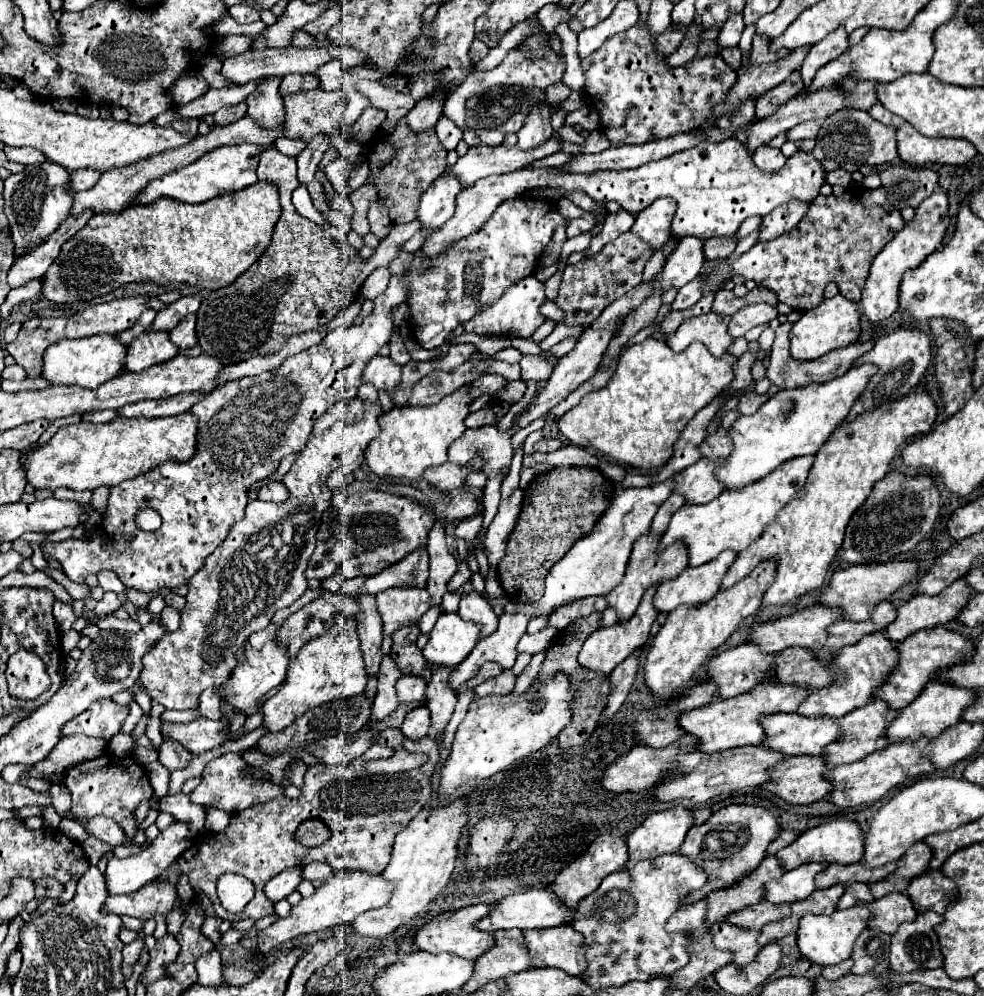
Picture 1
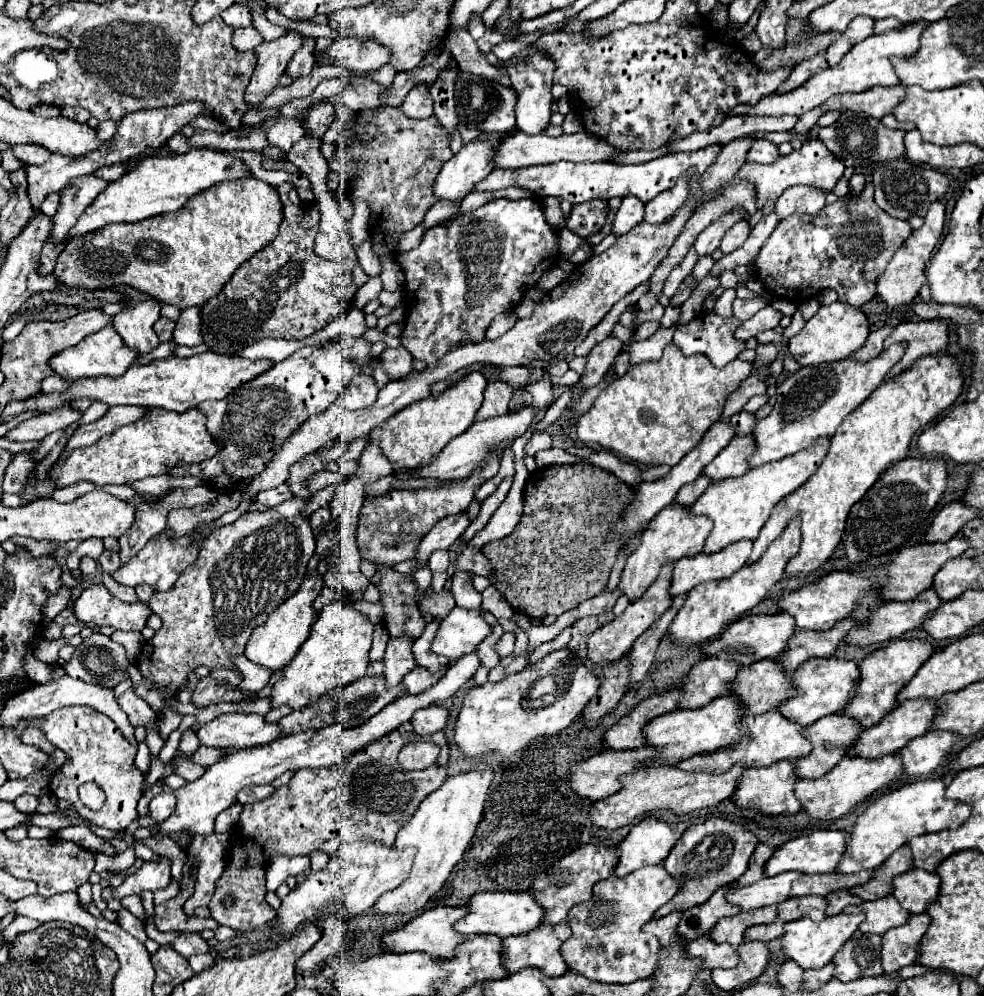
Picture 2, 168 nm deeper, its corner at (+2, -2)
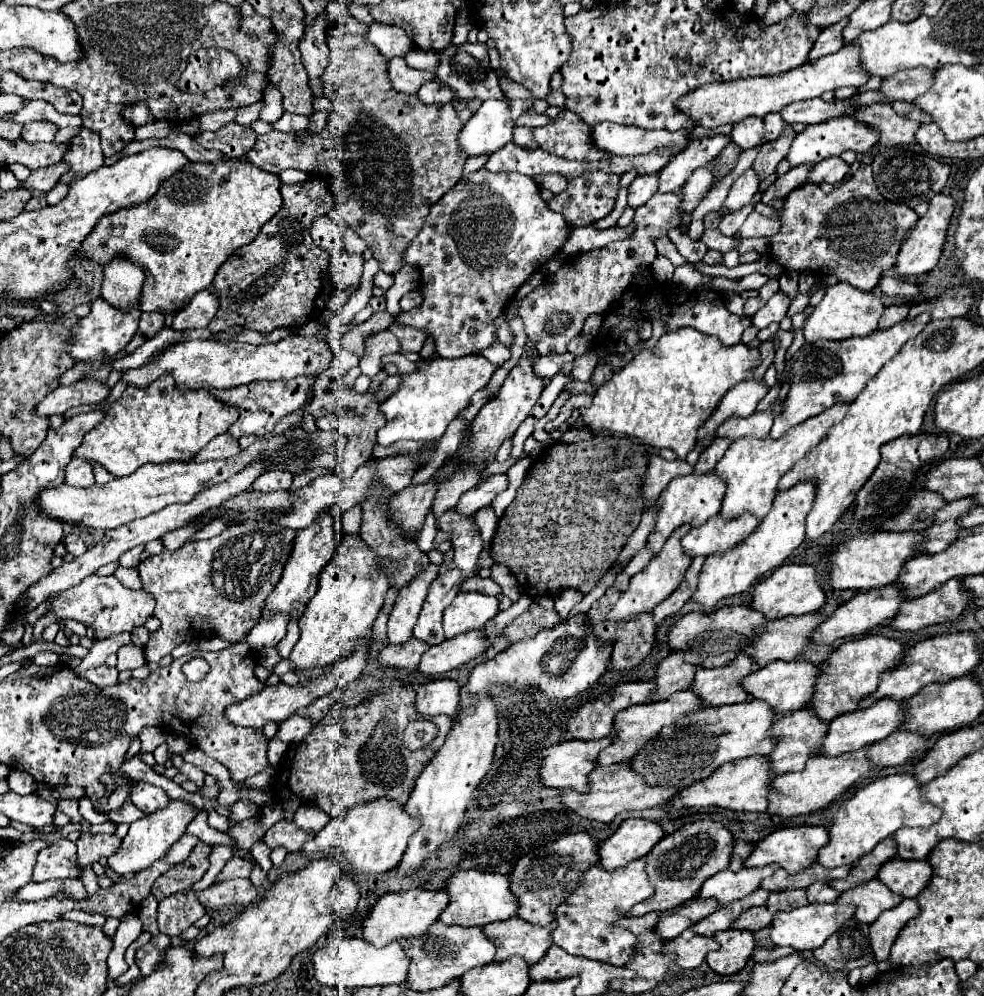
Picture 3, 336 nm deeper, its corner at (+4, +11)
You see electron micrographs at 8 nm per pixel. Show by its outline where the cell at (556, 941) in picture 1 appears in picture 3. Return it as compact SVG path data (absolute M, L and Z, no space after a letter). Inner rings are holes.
M509 917L505 921L495 921L485 925L483 935L489 941L493 941L497 947L497 953L495 953L497 963L513 955L519 955L529 965L533 965L553 945L551 941L553 929L555 929L555 921L547 927L539 927L519 917Z

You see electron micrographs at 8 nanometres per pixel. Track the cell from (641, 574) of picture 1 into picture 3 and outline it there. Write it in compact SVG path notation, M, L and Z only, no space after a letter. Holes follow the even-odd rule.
M707 471L705 475L691 473L691 475L675 477L667 485L667 489L661 493L661 499L659 499L661 507L657 513L657 523L647 539L647 547L651 547L651 551L657 553L657 551L661 551L661 547L665 545L665 541L677 527L681 527L685 523L691 523L693 527L707 523L713 515L717 515L721 511L723 495L725 495L725 483L721 483L721 479L717 479L717 475L713 475L713 471Z

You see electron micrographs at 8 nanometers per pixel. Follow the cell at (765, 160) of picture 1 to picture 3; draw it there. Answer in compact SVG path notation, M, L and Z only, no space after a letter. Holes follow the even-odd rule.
M757 117L741 119L741 123L735 123L735 125L733 125L733 131L731 131L731 139L733 139L741 149L749 149L749 147L761 145L763 135L765 135L763 121L757 119Z

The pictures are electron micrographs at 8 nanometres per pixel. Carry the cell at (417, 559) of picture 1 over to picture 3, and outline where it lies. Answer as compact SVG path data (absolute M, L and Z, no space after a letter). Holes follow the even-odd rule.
M491 475L491 477L483 479L483 481L479 481L477 487L463 493L455 507L457 507L457 511L461 515L473 515L483 507L489 507L491 501L499 493L503 493L507 487L509 487L509 477L507 475Z

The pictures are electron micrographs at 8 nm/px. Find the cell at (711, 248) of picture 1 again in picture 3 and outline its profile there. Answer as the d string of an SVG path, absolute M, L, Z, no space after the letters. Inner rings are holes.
M753 211L747 221L741 227L741 237L771 237L777 233L777 229L781 229L781 219L779 213L775 213L773 217L765 217L759 215L757 211Z

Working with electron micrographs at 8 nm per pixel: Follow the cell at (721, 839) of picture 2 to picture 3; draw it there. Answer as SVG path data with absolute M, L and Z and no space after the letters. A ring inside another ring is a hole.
M703 819L695 823L687 823L675 833L663 837L649 855L645 855L645 873L649 875L649 883L653 883L653 897L637 903L629 917L641 917L645 913L657 911L663 913L667 909L675 909L677 905L697 897L705 879L713 877L717 871L729 867L729 857L733 851L733 837L729 829L721 823Z

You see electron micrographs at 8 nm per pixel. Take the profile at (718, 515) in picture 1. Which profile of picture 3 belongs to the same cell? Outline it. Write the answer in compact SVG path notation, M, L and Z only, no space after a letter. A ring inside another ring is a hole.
M849 403L831 407L829 411L807 419L805 423L801 423L801 427L793 427L793 431L789 431L789 435L783 435L781 439L737 439L737 443L731 443L731 447L725 451L725 457L715 467L715 471L723 479L727 479L727 493L723 499L721 515L725 519L731 519L749 511L763 519L771 511L779 479L809 451L809 447L815 447L821 437L847 415L847 411Z

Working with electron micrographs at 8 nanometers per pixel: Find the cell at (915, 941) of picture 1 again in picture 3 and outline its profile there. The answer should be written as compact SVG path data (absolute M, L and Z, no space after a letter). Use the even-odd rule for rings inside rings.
M903 899L901 905L885 911L885 915L879 915L877 921L871 923L869 941L871 941L871 951L875 955L875 961L885 961L889 957L889 949L895 943L899 931L917 913L919 913L917 901L915 899Z

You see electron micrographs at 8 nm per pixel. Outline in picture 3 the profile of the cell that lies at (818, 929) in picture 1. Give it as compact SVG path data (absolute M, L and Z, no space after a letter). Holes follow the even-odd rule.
M805 905L805 907L797 907L789 913L777 913L773 917L771 923L771 941L775 945L789 945L795 951L803 951L803 949L817 949L825 943L825 939L829 935L833 935L833 931L837 931L847 919L851 919L855 913L853 905Z

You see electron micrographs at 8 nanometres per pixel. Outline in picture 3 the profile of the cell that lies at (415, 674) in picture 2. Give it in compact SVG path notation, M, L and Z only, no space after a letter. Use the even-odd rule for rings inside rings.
M485 629L481 631L467 631L465 635L457 635L453 639L447 639L439 645L433 645L421 659L419 671L423 675L439 675L447 673L451 669L457 669L459 665L469 663L471 659L483 655L489 647Z

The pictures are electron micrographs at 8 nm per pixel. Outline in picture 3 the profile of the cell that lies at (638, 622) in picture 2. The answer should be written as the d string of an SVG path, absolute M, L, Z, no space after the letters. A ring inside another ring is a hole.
M679 527L677 531L673 531L673 535L667 539L667 543L663 545L663 549L651 557L651 563L639 571L637 575L631 577L629 589L619 597L619 601L615 603L615 607L609 613L609 621L627 621L631 615L635 613L645 613L645 611L653 611L661 601L665 601L679 585L681 579L685 575L685 571L689 569L691 561L689 555L685 555L683 547L681 547L681 537L689 531L691 527Z

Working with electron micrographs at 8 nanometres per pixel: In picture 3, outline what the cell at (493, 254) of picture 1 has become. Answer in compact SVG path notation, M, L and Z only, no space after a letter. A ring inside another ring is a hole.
M485 169L469 175L465 183L459 181L431 207L423 229L405 253L405 263L421 269L425 301L421 307L397 315L397 323L427 331L435 339L437 355L445 359L457 359L491 347L495 343L495 319L513 301L519 285L545 265L567 243L569 235L569 223L565 223L561 213L547 207L533 179L519 173L491 173Z

